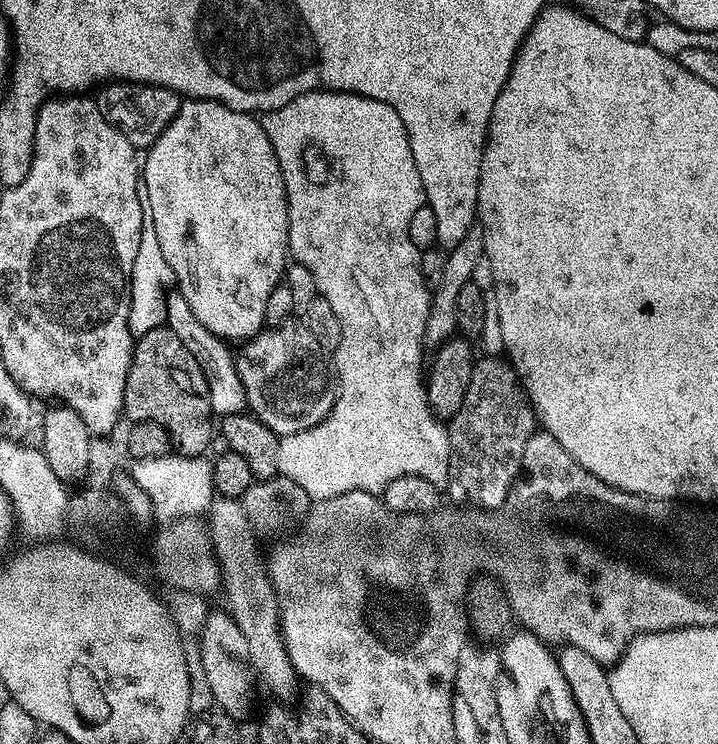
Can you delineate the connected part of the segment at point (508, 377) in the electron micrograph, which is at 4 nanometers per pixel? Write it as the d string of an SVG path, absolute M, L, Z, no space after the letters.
M485 355L483 359L475 361L465 400L447 425L450 454L446 496L456 506L495 510L506 502L508 492L521 475L526 442L537 431L538 421L515 368L500 356Z

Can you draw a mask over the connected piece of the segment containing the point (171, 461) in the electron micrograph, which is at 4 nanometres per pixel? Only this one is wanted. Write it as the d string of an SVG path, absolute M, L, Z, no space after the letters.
M169 454L162 458L138 460L131 466L130 475L150 496L157 521L175 522L185 518L200 518L211 508L214 499L212 460L207 455Z

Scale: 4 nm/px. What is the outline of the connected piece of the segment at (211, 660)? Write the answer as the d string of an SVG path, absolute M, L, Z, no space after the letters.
M209 611L200 639L200 657L206 682L210 685L213 705L224 715L243 722L252 712L252 699L256 696L258 677L250 662L250 646L242 635L242 630L238 630L238 622L234 622L227 611Z

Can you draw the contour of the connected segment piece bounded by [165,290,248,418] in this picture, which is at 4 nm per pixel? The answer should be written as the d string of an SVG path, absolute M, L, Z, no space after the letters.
M179 290L167 293L165 318L166 327L174 330L174 334L178 334L178 338L182 338L182 346L186 346L186 350L190 350L194 354L194 358L206 378L213 413L217 417L223 418L245 411L248 408L248 399L246 390L242 386L242 378L238 378L233 349L228 349L231 347L225 341L210 330L206 330L206 326L202 326L202 322L198 322L198 318L194 318L194 310L190 310L190 302L186 302L186 298L182 298Z

